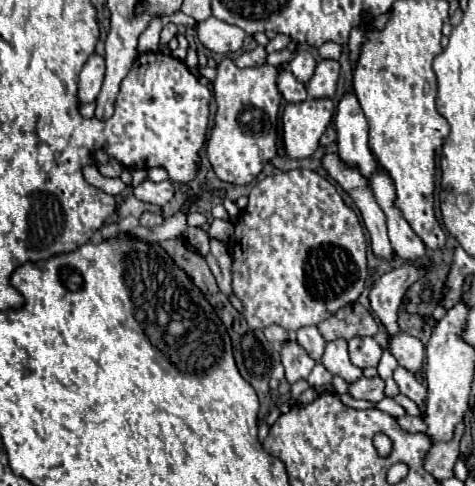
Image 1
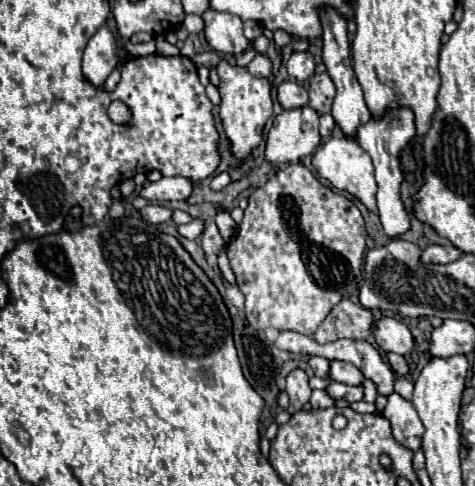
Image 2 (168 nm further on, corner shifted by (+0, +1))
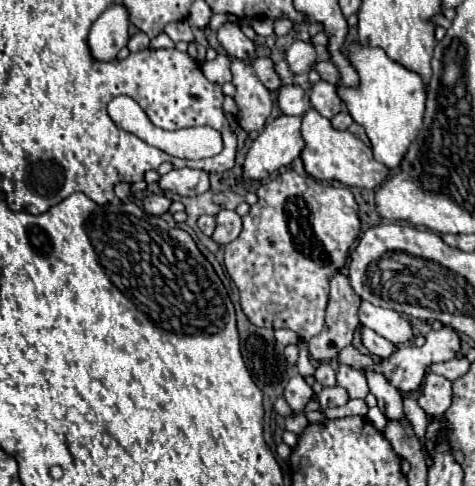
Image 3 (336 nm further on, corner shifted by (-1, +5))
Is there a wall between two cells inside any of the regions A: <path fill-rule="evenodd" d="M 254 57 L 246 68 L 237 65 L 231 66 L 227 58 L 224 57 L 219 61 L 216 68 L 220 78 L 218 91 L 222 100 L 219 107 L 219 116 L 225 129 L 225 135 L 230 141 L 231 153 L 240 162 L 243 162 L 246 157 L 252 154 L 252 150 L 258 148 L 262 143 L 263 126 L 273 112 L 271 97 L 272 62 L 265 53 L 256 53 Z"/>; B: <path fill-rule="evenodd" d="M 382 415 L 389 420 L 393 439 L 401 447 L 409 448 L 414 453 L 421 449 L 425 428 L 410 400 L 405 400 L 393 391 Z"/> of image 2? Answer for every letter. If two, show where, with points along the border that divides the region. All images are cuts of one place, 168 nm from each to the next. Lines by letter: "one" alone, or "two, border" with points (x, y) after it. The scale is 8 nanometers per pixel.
A: two, border (246, 67), (251, 74), (258, 77), (266, 77), (270, 80)
B: one

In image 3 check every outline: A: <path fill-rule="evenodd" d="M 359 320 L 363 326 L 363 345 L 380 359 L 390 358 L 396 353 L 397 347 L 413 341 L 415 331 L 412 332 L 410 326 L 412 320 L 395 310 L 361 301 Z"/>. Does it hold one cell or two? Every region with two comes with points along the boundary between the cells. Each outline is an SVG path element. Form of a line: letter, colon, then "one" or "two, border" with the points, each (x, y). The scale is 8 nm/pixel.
A: two, border (363, 327), (373, 329), (397, 346)

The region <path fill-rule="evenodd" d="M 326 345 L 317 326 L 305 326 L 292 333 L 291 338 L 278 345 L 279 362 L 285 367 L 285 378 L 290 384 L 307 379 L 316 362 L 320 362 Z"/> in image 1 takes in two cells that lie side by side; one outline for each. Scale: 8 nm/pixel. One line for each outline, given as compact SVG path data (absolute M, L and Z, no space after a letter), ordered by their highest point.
M305 326L292 333L301 347L304 347L309 356L315 359L315 362L320 362L325 349L326 339L322 337L317 329L317 326Z
M291 336L278 345L278 353L279 349L281 349L281 357L278 357L278 360L285 367L287 381L294 384L301 379L307 379L316 362L309 356L305 348L301 347L297 340Z

